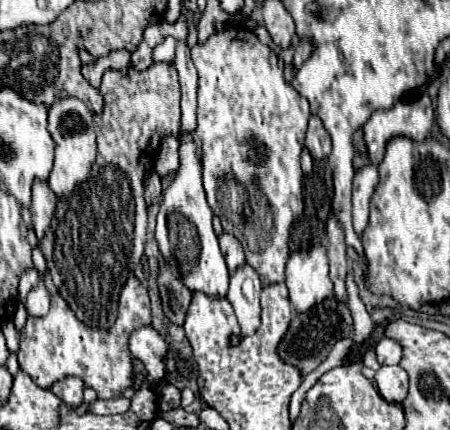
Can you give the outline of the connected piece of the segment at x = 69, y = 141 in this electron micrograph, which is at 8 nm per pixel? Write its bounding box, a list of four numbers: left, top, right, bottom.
[47,97,97,197]

